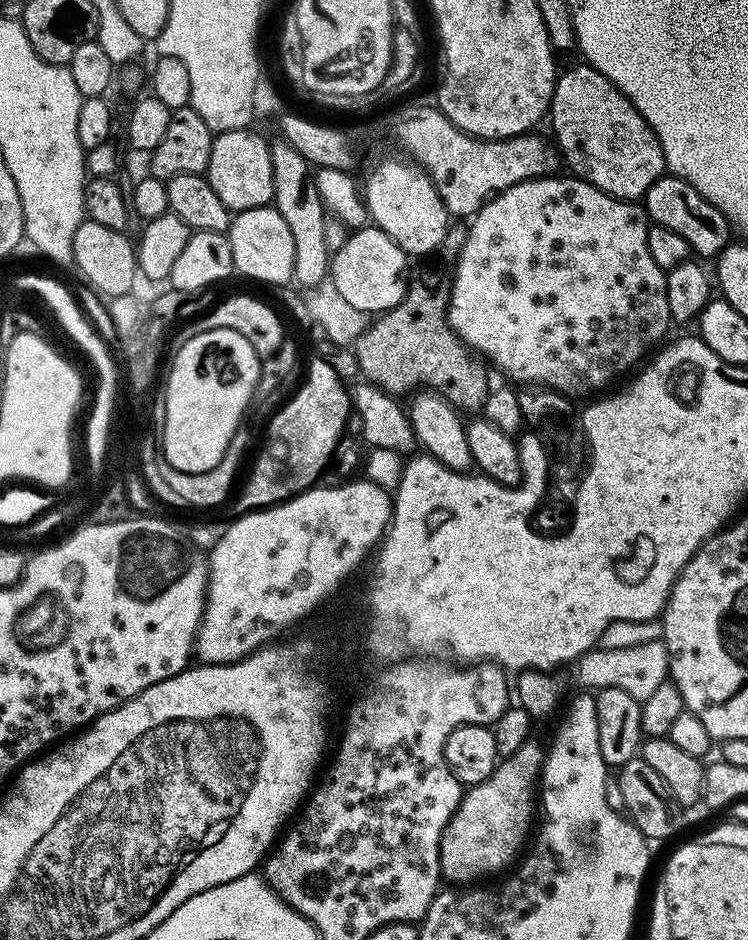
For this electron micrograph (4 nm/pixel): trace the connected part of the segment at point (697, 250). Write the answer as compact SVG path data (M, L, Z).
M671 174L658 177L654 186L650 186L650 190L646 190L642 197L642 207L652 224L666 226L666 230L682 234L697 257L715 257L730 243L728 220L717 208L710 206L710 202L706 202L706 198L702 198L702 194L698 194L698 190L690 186L690 182L682 178Z

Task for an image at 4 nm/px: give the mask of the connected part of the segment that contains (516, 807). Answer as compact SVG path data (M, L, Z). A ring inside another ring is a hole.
M530 738L514 754L501 759L486 782L471 785L461 795L456 813L446 822L440 839L440 874L452 883L449 885L468 886L483 881L480 879L491 872L503 873L503 868L521 855L533 831L532 815L538 812L538 785L545 755L545 745Z

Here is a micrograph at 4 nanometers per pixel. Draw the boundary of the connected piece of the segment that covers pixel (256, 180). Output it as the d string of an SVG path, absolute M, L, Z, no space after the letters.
M248 128L215 133L206 175L218 198L226 202L229 212L235 214L251 208L267 208L273 203L274 194L272 144L255 136Z

